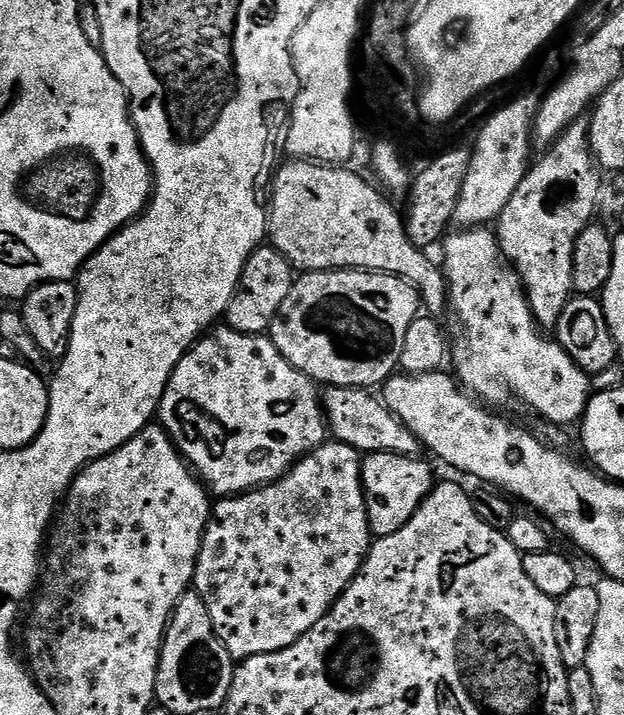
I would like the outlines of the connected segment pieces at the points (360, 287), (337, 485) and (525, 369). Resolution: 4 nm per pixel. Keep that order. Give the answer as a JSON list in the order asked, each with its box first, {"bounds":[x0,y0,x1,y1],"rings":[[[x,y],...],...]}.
[{"bounds":[270,270,422,390],"rings":[[[367,270],[306,272],[295,277],[286,302],[282,302],[272,320],[270,338],[277,350],[313,382],[372,390],[375,384],[380,386],[391,380],[400,368],[400,344],[406,342],[406,330],[410,330],[421,312],[422,303],[416,288],[399,276]]]},{"bounds":[194,442,374,662],"rings":[[[325,442],[320,447],[300,457],[287,472],[278,480],[270,484],[257,486],[243,494],[232,494],[227,498],[211,505],[208,525],[202,538],[202,546],[196,563],[196,578],[194,591],[200,595],[202,602],[206,602],[206,610],[210,614],[210,622],[214,634],[226,646],[233,661],[239,662],[267,652],[277,652],[302,638],[314,627],[321,618],[332,608],[334,601],[348,589],[348,583],[360,573],[360,567],[364,565],[364,557],[368,555],[369,547],[374,539],[368,528],[368,511],[364,501],[364,482],[360,478],[362,467],[361,453],[351,448],[348,444],[339,442]]]},{"bounds":[442,226,594,425],"rings":[[[488,226],[456,230],[443,241],[443,248],[442,269],[448,283],[450,312],[452,316],[456,315],[456,320],[460,323],[460,337],[457,338],[456,345],[453,343],[450,348],[450,364],[456,367],[455,379],[477,401],[493,409],[504,410],[500,408],[516,403],[537,412],[542,419],[549,420],[552,424],[575,425],[588,409],[588,401],[594,392],[594,387],[588,381],[591,380],[589,373],[583,372],[576,365],[574,358],[566,354],[560,343],[552,338],[547,340],[540,333],[543,331],[532,315],[528,294],[524,291],[524,281],[515,267],[504,259],[495,231]]]}]

